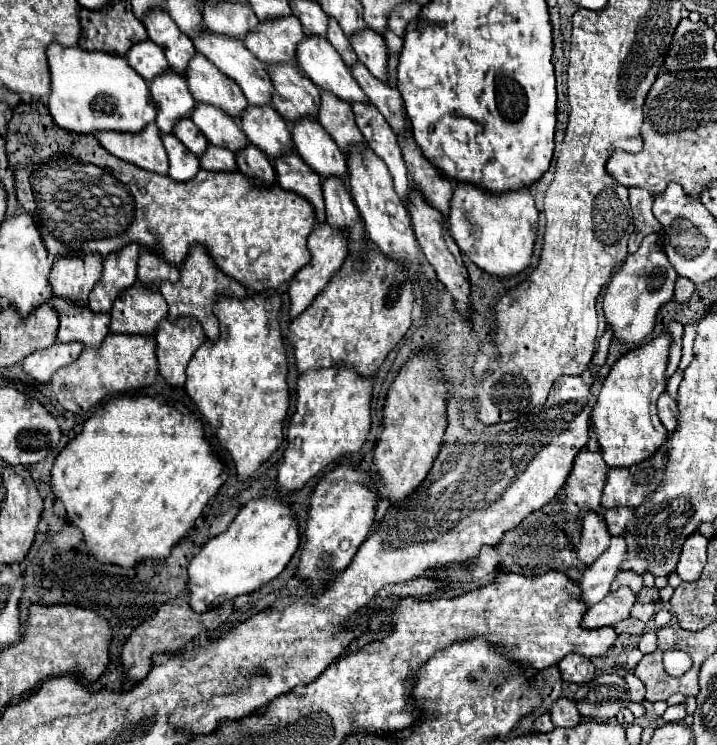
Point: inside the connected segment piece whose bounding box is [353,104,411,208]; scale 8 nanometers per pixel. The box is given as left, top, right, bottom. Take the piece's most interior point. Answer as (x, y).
(377, 132)

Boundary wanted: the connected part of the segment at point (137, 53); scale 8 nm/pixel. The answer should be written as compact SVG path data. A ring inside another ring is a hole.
M151 40L141 42L141 46L133 46L133 50L129 50L127 62L147 82L151 82L153 78L157 78L159 74L163 74L169 68L169 64L165 62L165 52L161 50L161 46L157 46Z

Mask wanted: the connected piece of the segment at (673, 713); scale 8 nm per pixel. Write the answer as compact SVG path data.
M675 704L675 706L669 706L663 714L663 720L665 722L683 722L683 718L687 716L687 710L685 710L685 704Z

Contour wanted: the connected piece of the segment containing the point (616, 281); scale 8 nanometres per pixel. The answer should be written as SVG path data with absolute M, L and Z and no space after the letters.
M649 234L635 254L629 254L625 264L615 272L607 286L607 294L603 298L603 310L607 322L613 326L615 338L619 342L639 344L645 340L655 328L655 316L659 308L675 298L675 282L677 272L671 266L663 246L659 244L657 234Z

